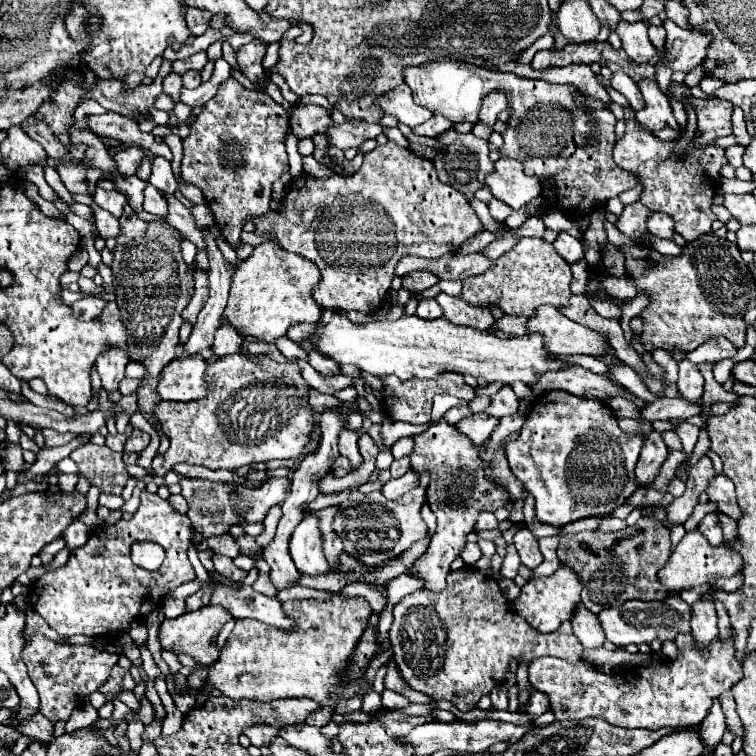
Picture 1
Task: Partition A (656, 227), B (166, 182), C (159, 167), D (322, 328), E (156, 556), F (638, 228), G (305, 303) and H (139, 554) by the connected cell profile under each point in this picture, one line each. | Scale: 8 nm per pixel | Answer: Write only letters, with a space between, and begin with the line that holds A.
A
B C
D
E H
F
G

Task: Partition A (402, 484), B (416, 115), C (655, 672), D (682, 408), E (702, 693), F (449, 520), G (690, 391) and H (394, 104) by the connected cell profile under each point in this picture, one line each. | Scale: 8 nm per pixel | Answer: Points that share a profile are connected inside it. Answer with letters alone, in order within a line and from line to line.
A
B H
C E
D
F
G

